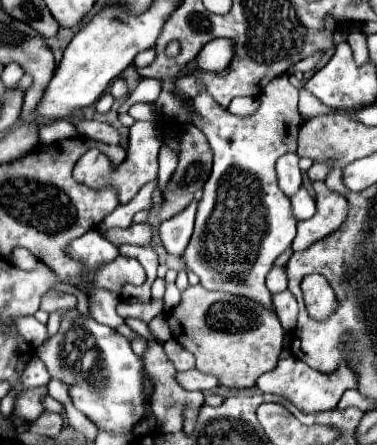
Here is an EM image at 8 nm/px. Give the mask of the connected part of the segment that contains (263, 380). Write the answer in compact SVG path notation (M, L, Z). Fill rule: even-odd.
M291 356L287 360L281 360L275 366L275 370L263 374L257 380L257 388L265 394L279 394L279 396L287 398L293 406L297 406L301 412L313 414L319 410L333 410L345 390L357 388L357 380L359 380L357 374L349 366L349 362L345 362L345 358L339 362L337 370L333 370L331 374L325 374L325 372L313 370L311 366L305 366L305 362L301 362L301 360L293 360L293 356Z

